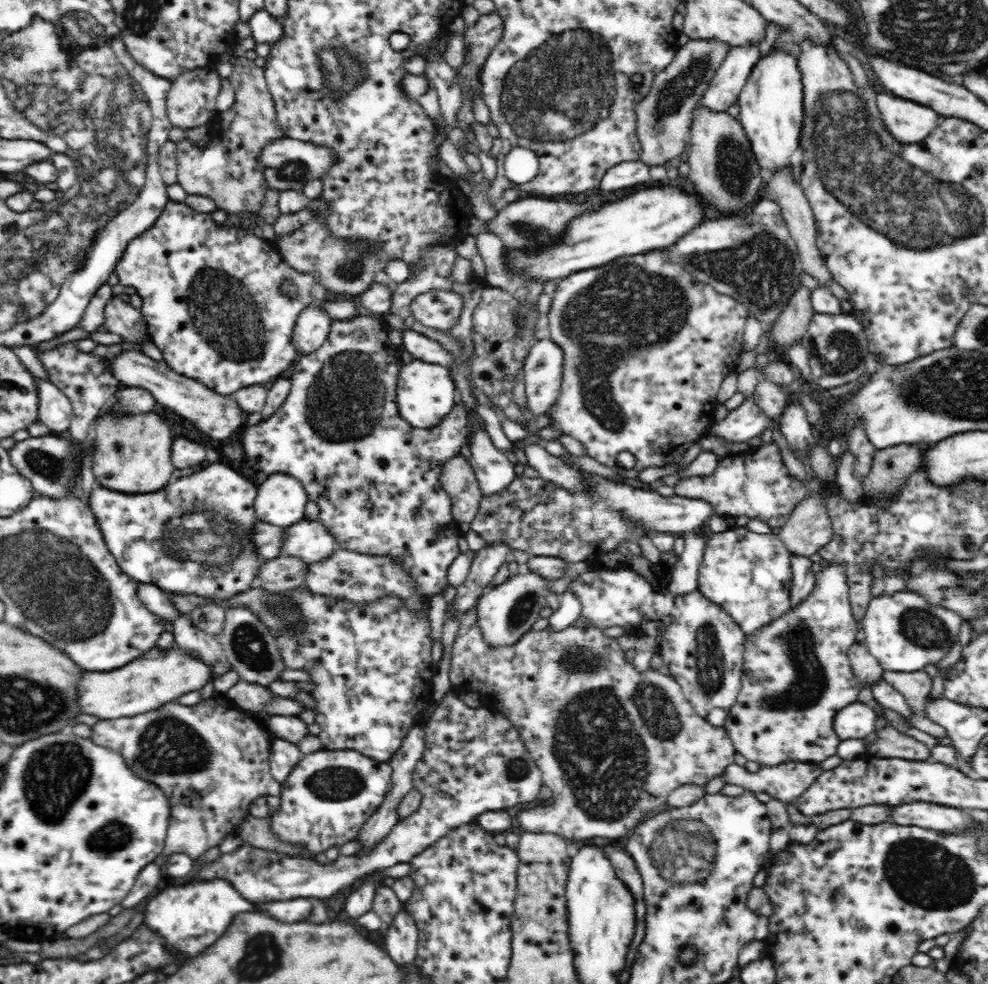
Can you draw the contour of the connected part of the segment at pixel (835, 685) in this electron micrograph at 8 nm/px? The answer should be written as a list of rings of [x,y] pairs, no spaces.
[[[828,564],[822,567],[822,570],[815,574],[816,582],[813,594],[798,606],[791,608],[786,614],[780,616],[779,619],[763,627],[762,630],[756,631],[750,638],[745,638],[745,651],[743,654],[743,675],[741,678],[741,689],[739,698],[736,704],[731,708],[730,718],[724,724],[724,729],[731,737],[732,743],[735,744],[736,752],[743,754],[747,760],[754,760],[758,762],[759,766],[764,765],[777,765],[781,762],[793,761],[809,761],[812,763],[820,764],[829,756],[836,754],[836,747],[841,741],[840,737],[836,735],[834,726],[835,716],[839,710],[847,707],[848,704],[855,703],[857,696],[863,686],[860,683],[859,677],[855,675],[852,668],[851,660],[849,657],[849,648],[856,641],[856,632],[858,632],[858,624],[855,619],[854,609],[852,608],[851,601],[849,600],[849,586],[845,579],[845,572],[842,566],[836,564]]]

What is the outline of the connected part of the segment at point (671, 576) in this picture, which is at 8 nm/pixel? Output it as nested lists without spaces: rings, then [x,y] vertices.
[[[678,532],[675,536],[684,538],[682,558],[673,564],[672,570],[663,577],[661,586],[667,588],[672,595],[683,596],[697,590],[697,572],[701,563],[701,549],[705,547],[706,535],[703,532]]]

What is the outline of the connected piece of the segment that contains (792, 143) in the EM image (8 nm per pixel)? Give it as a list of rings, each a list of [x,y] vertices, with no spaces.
[[[772,48],[768,56],[759,58],[752,67],[737,103],[740,106],[738,120],[744,131],[747,132],[752,151],[755,152],[756,160],[759,161],[760,168],[762,168],[762,180],[767,181],[774,171],[790,165],[790,156],[799,148],[800,144],[801,122],[804,120],[803,82],[796,57],[788,53],[786,49]]]

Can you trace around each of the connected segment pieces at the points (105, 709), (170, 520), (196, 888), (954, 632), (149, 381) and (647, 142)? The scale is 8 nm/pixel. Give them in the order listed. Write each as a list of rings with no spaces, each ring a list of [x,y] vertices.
[[[178,646],[160,650],[151,648],[122,668],[110,672],[84,672],[78,682],[78,700],[82,714],[96,716],[100,720],[120,718],[120,716],[136,716],[140,712],[148,712],[158,708],[164,702],[176,700],[191,690],[198,690],[213,680],[209,666],[201,660],[182,650]]]
[[[212,462],[212,464],[203,466],[200,471],[194,472],[189,476],[176,474],[173,480],[156,492],[128,494],[98,486],[89,495],[88,503],[92,512],[95,513],[96,520],[99,521],[100,531],[103,532],[104,541],[106,541],[108,550],[112,553],[112,556],[115,556],[116,563],[120,565],[124,574],[127,574],[139,583],[156,585],[167,594],[190,594],[199,595],[204,598],[208,597],[214,600],[226,600],[248,589],[260,586],[259,570],[263,562],[260,561],[262,557],[258,556],[258,553],[254,551],[254,541],[251,540],[251,536],[254,534],[254,524],[258,521],[258,515],[256,515],[256,511],[254,510],[256,495],[257,487],[254,486],[252,480],[248,480],[246,476],[240,472],[236,472],[234,467],[230,468],[226,464],[220,464],[220,462],[214,464]]]
[[[223,878],[194,882],[188,886],[167,886],[145,908],[143,922],[153,932],[158,932],[167,944],[172,944],[170,948],[186,952],[188,956],[196,956],[217,942],[227,932],[234,916],[252,910],[262,912],[257,904],[244,899],[231,881]]]
[[[908,590],[873,598],[863,616],[865,643],[883,670],[914,672],[928,664],[939,665],[960,640],[963,617],[955,610],[933,605]]]
[[[122,351],[118,354],[114,366],[115,378],[119,383],[123,383],[125,388],[132,388],[139,386],[140,388],[147,389],[156,402],[161,404],[161,408],[169,414],[180,414],[182,418],[188,418],[194,426],[198,426],[206,436],[214,438],[214,440],[222,440],[222,438],[229,438],[232,432],[236,432],[242,424],[244,424],[244,412],[239,407],[239,404],[234,402],[232,398],[224,396],[222,393],[210,390],[208,386],[198,382],[197,379],[192,379],[176,371],[173,371],[165,362],[156,362],[140,351]]]
[[[690,39],[683,46],[677,47],[671,63],[653,76],[650,91],[634,108],[637,140],[641,144],[640,159],[644,164],[649,167],[663,165],[686,150],[692,111],[700,104],[729,48],[724,43]]]

